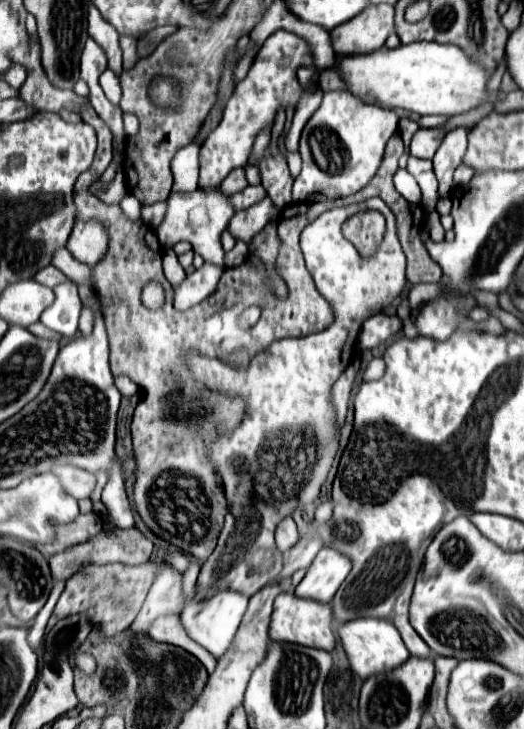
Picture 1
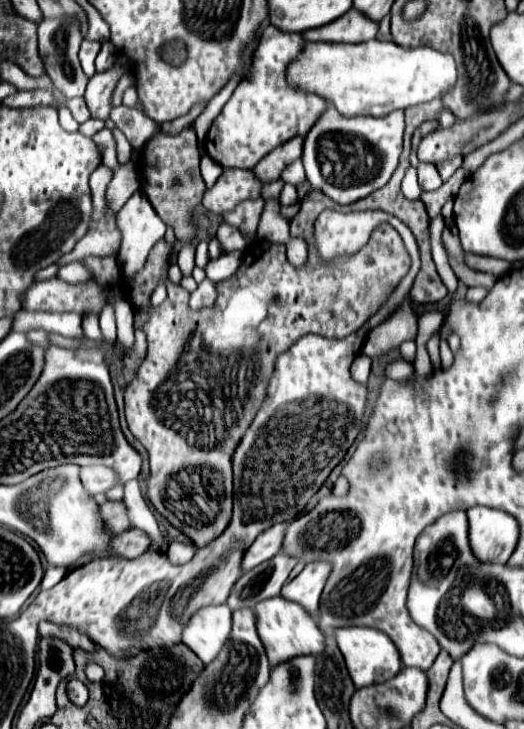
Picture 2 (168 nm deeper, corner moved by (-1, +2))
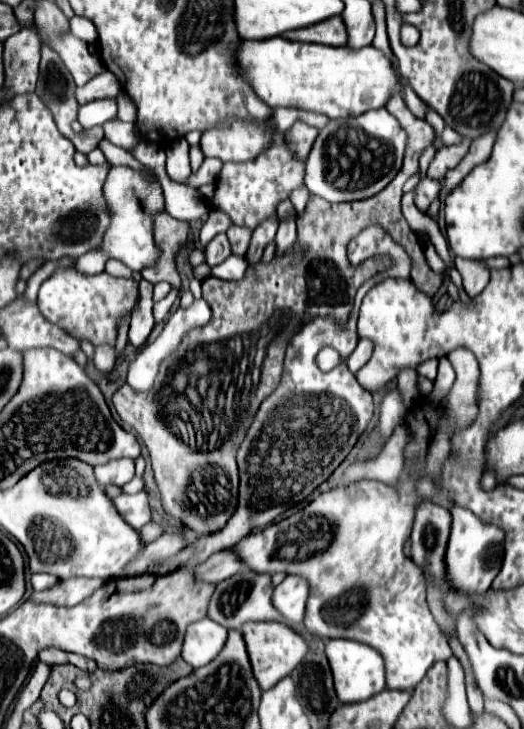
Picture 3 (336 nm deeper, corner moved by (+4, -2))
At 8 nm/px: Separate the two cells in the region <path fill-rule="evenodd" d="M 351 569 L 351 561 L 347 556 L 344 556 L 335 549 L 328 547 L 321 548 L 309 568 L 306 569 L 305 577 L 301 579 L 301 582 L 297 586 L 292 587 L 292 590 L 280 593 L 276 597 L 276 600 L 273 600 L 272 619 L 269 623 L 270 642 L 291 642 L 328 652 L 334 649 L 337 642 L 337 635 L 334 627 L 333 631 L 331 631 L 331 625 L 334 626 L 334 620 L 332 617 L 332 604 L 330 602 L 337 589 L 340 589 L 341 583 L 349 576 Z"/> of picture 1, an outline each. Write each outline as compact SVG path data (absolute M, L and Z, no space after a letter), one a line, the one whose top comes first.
M324 547L317 553L313 562L306 569L305 577L292 587L296 597L312 599L323 604L331 602L333 595L349 576L352 569L351 561L339 551Z
M292 590L280 593L276 600L273 600L272 619L269 623L270 642L291 642L314 649L321 649L330 652L337 642L336 631L332 617L332 604L323 604L312 599L296 597Z

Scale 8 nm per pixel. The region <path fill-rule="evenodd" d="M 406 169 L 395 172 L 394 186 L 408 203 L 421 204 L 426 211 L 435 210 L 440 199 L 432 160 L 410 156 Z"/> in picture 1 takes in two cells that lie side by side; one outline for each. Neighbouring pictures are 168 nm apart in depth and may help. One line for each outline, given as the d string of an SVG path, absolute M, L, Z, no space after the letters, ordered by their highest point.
M410 156L408 158L406 171L409 171L422 193L420 204L426 211L435 210L437 200L440 199L438 192L438 181L435 176L432 160L417 159Z
M403 168L397 170L394 176L394 186L408 203L412 205L420 204L422 193L416 179L413 178L413 175L409 171Z

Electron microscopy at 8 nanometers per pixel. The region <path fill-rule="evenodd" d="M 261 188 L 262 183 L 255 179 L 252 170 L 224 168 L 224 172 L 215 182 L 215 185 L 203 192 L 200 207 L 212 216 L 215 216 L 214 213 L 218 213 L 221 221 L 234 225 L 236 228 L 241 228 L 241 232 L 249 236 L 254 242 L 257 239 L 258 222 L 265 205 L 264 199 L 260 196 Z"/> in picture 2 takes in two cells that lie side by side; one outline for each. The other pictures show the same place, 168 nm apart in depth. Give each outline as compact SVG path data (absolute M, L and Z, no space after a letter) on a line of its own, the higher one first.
M224 168L213 187L205 189L200 207L215 216L222 218L223 212L231 210L235 204L245 199L260 196L262 183L255 179L252 170Z
M255 196L253 199L242 200L241 203L235 204L231 210L223 212L221 221L241 228L252 242L257 239L257 227L260 216L265 205L262 196Z

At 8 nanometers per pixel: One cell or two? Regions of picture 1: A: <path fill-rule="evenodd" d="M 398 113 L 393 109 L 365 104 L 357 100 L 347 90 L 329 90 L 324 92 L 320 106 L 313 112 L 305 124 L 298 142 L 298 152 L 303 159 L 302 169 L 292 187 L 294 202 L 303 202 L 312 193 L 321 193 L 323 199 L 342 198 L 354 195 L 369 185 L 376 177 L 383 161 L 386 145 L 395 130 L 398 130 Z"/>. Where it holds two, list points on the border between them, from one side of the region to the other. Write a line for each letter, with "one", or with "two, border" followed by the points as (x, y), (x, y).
A: one

